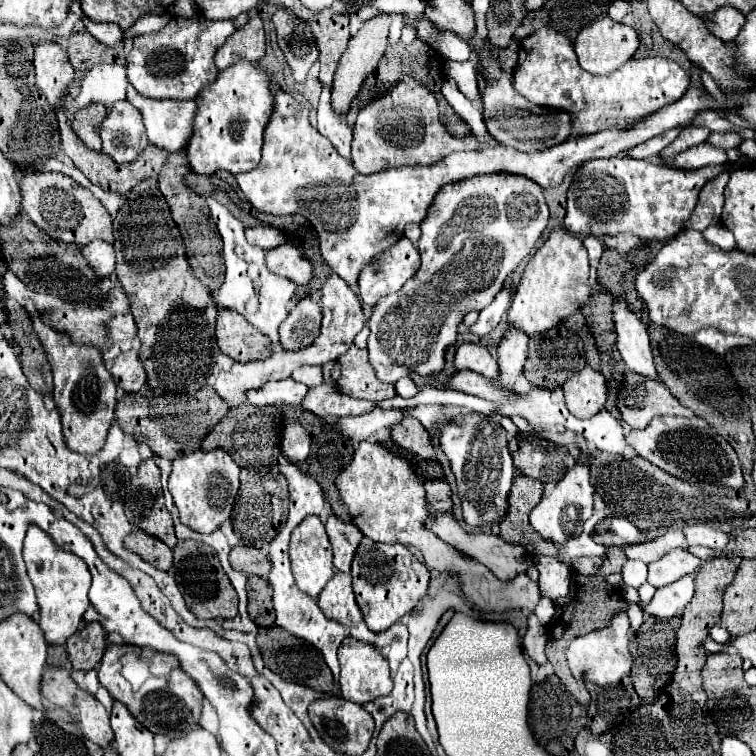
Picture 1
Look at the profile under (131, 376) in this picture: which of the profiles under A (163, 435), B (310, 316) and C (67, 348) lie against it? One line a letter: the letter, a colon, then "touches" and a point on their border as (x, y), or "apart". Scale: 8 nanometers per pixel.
A: touches (132, 391)
B: apart
C: touches (113, 379)

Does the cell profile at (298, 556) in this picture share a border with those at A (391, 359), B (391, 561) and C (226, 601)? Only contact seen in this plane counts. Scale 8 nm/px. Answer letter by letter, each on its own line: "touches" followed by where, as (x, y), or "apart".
A: apart
B: apart
C: apart

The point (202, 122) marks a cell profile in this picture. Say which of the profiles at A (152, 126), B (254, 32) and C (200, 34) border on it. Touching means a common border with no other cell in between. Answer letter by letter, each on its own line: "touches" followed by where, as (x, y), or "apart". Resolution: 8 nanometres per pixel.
A: touches (192, 123)
B: touches (236, 61)
C: touches (207, 86)

